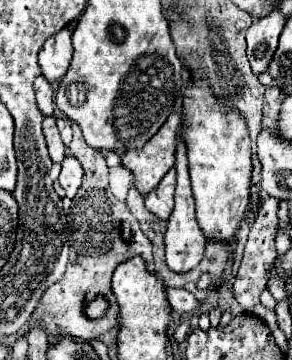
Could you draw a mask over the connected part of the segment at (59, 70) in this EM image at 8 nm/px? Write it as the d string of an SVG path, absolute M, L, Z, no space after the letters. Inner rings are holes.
M63 28L59 34L49 38L39 52L39 66L49 82L59 82L71 64L71 28Z

